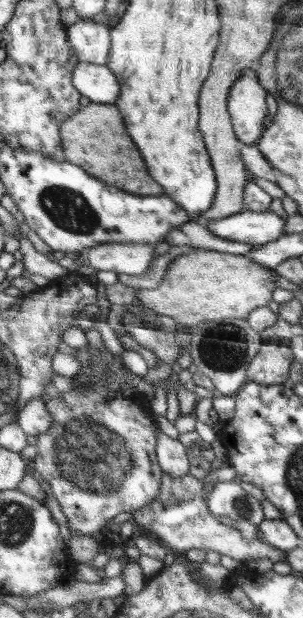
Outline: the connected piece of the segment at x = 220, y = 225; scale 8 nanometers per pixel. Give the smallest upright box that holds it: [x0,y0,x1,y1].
[208,208,285,245]

